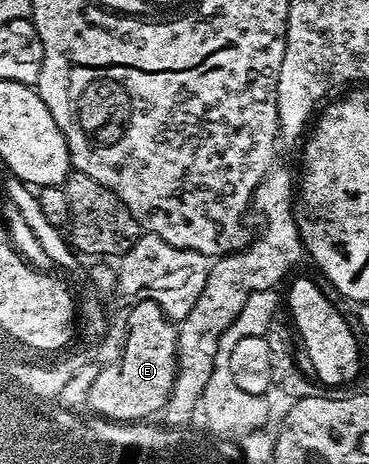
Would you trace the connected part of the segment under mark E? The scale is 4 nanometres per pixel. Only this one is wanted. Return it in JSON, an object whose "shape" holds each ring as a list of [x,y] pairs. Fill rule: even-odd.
{"shape":[[[139,301],[132,311],[126,312],[127,340],[124,357],[118,368],[102,368],[92,388],[87,403],[96,416],[120,421],[143,421],[167,406],[167,396],[173,389],[177,360],[175,337],[177,327],[156,303]]]}

